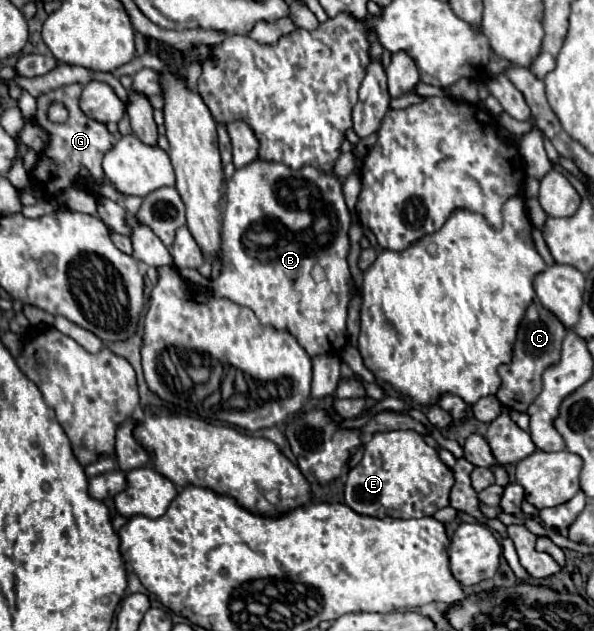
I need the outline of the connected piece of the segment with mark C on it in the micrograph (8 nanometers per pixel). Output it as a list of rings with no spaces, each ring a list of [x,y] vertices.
[[[534,300],[520,322],[518,338],[514,342],[512,362],[498,368],[502,386],[496,396],[504,406],[518,412],[526,412],[530,408],[532,400],[536,400],[536,396],[542,392],[542,374],[552,364],[556,364],[556,360],[560,360],[560,348],[562,348],[564,336],[566,336],[564,324],[560,324],[560,320],[552,316],[552,312],[548,312],[538,300]]]

